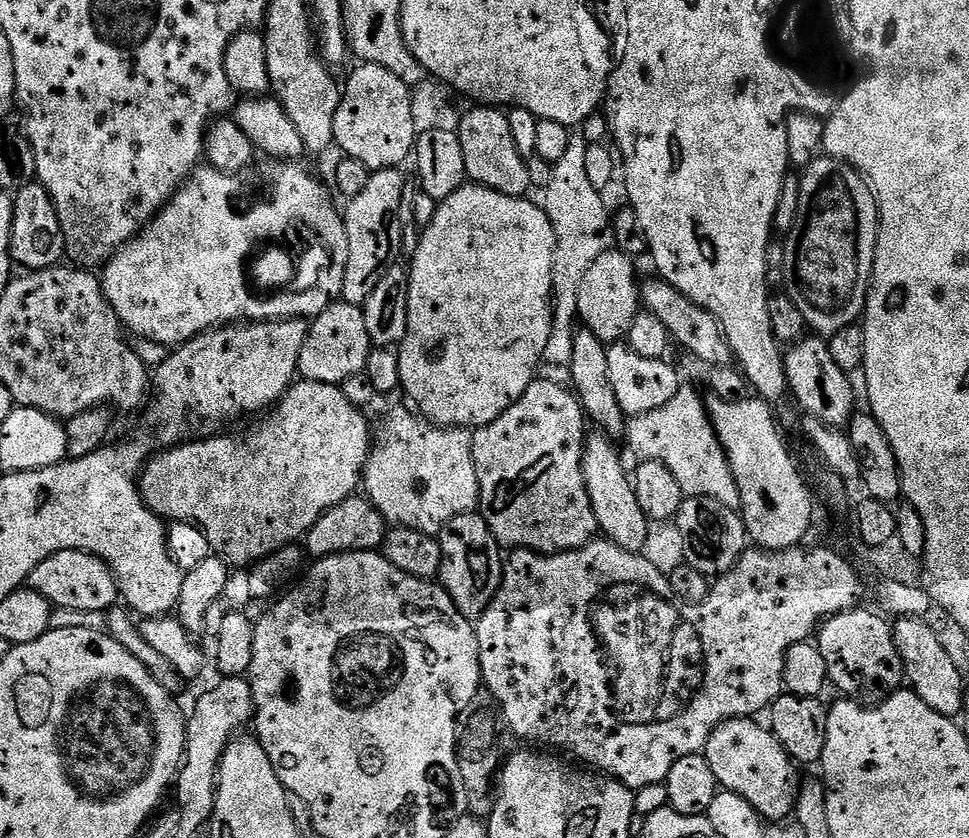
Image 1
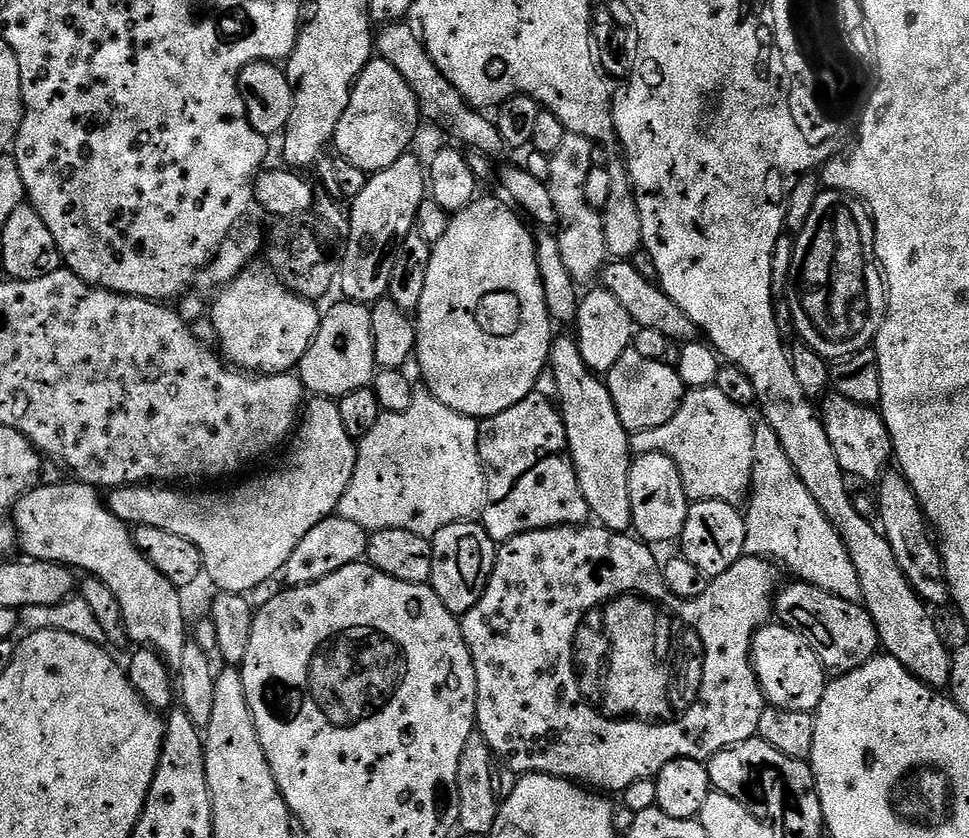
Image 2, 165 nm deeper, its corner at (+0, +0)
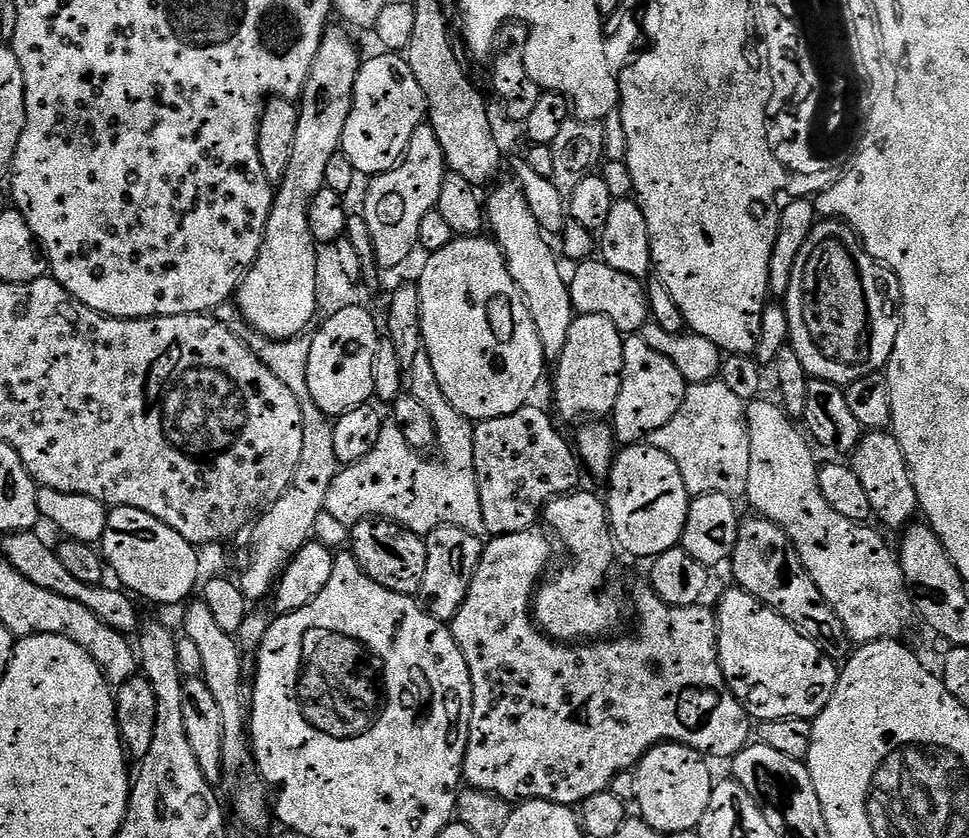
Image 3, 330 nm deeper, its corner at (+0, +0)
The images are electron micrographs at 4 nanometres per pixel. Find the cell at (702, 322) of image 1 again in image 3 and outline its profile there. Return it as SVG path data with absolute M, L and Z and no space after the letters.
M589 258L581 260L575 265L576 268L570 272L568 289L572 306L581 316L586 314L602 314L618 326L621 334L636 334L650 320L650 309L648 306L648 293L642 280L624 274L621 270L614 270L601 258Z

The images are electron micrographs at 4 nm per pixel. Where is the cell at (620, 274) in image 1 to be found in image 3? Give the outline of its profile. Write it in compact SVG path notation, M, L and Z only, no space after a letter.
M602 314L577 315L566 338L566 350L555 361L556 377L552 380L552 396L556 399L555 415L561 421L584 418L604 418L614 410L618 402L618 390L622 386L622 362L625 337Z

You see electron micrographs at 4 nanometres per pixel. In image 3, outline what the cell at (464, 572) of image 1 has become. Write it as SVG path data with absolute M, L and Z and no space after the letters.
M439 528L426 538L426 578L422 578L419 595L434 618L451 622L456 617L462 602L466 602L484 545L485 541L480 536L461 528Z

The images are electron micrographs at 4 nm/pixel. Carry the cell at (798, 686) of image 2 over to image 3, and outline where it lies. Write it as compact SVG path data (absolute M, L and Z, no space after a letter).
M732 586L714 611L722 674L745 713L756 722L774 718L815 720L834 694L837 661L739 586Z

